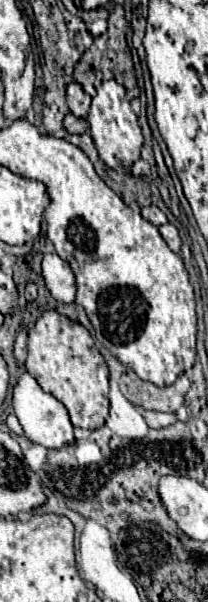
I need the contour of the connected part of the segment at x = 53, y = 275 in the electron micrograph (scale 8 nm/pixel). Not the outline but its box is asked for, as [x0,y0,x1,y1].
[42,254,76,304]

